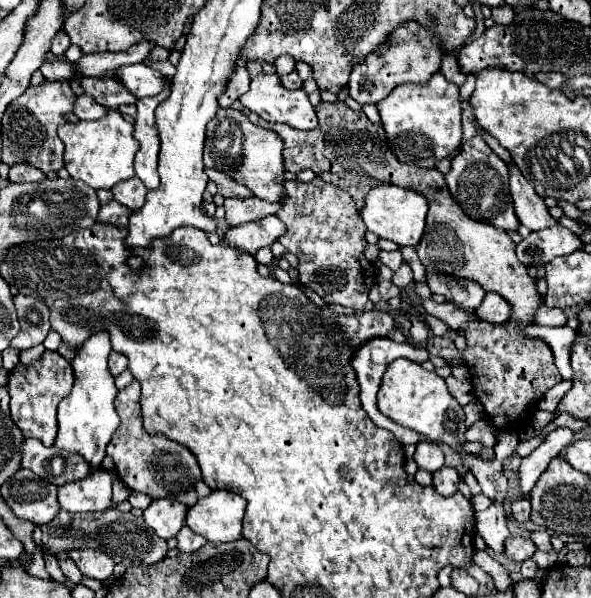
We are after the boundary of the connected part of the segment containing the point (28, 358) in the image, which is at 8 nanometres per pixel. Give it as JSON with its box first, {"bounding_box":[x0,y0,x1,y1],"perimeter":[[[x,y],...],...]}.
{"bounding_box":[19,344,45,366],"perimeter":[[[39,344],[39,346],[35,346],[35,348],[29,348],[29,350],[23,350],[23,352],[19,354],[19,364],[31,366],[31,362],[37,362],[43,352],[45,352],[43,344]]]}

